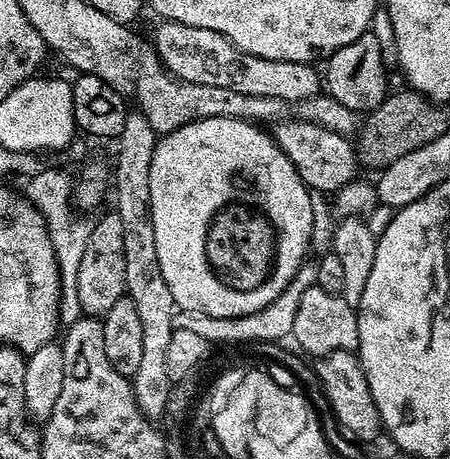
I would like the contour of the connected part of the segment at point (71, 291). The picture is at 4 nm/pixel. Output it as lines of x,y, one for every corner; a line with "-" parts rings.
49,168
45,171
41,171
41,173
37,173
33,177
28,178
27,184
29,184
29,185
28,185
27,189
25,188
25,195
26,195
27,199
30,201
30,203
36,209
38,209
39,213
42,214
42,216
44,218
46,218
46,220
49,222
48,229
50,231
50,241
53,243
54,253
57,255
59,278
61,279
61,287
62,287
61,295
59,296
59,319
60,319
60,322
64,326
72,325
73,322
76,322
77,319
79,319
83,315
82,309
80,307
80,300
79,300
78,294
77,294
77,274
81,267
82,256
85,253
85,244
88,243
88,235
90,233
90,224
88,222
86,222
86,223
55,223
55,221
61,221
61,220
67,218
69,215
69,207
72,208
72,205
73,205
72,201
73,201
74,184
73,184
72,177
70,178
67,174
69,174
69,173
64,168
59,168
59,169

